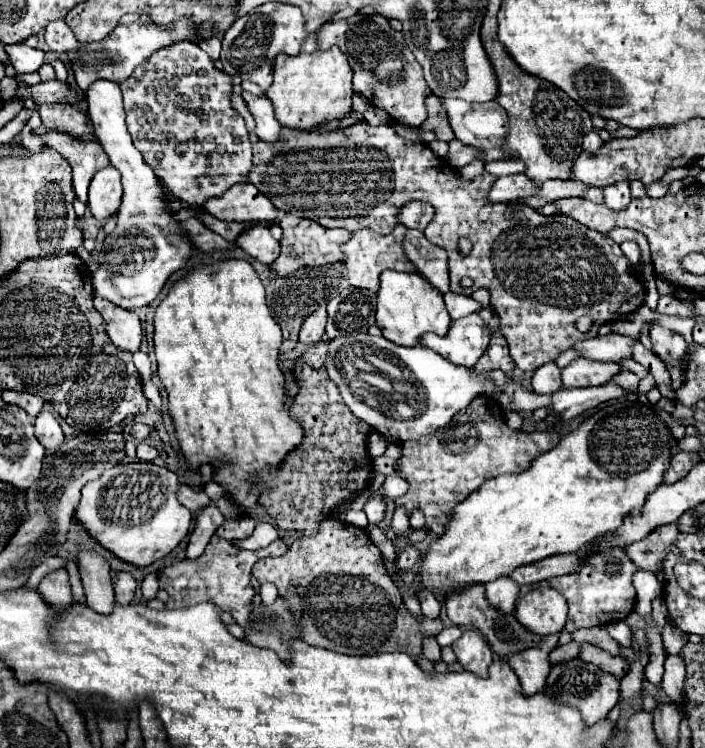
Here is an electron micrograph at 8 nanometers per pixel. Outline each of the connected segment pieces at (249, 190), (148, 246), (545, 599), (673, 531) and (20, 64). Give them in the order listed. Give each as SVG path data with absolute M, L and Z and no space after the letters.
M236 183L224 195L206 199L202 209L222 221L272 221L284 215L252 183Z
M96 79L94 83L90 83L90 87L86 89L86 101L88 101L88 117L94 125L94 133L98 143L102 145L102 149L106 151L106 155L110 157L110 165L114 165L120 175L122 175L122 185L124 185L124 197L122 197L122 205L120 205L120 213L118 213L118 227L114 229L112 235L106 237L104 241L104 251L102 251L102 261L98 265L98 269L92 273L92 287L94 287L94 295L104 297L108 301L112 301L114 305L122 307L122 309L138 309L144 307L148 303L154 301L154 297L160 293L160 289L164 287L166 279L184 265L184 259L190 257L192 247L188 237L182 233L178 221L174 221L168 213L170 209L166 207L166 199L164 199L164 187L160 185L160 181L156 179L154 171L144 163L140 151L132 145L130 133L126 129L124 123L124 109L122 109L122 93L120 87L112 81L106 79Z
M536 587L518 599L516 619L536 635L554 635L564 629L566 623L566 599L550 589Z
M668 523L662 527L656 527L648 537L628 545L628 555L632 561L646 571L652 571L654 575L660 573L660 567L664 563L664 557L668 553L676 553L676 537L678 537L678 525Z
M8 45L4 47L16 73L34 73L40 69L40 65L44 65L44 57L46 53L42 49L32 49L26 45Z

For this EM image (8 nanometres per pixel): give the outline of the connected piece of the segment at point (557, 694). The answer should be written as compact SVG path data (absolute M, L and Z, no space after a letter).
M572 659L572 661L566 661L566 663L560 663L560 665L552 667L544 691L550 697L554 697L556 703L576 707L580 711L580 715L582 715L584 725L592 727L598 721L606 719L606 715L618 703L618 699L620 699L620 679L610 675L610 673L604 673L596 665L588 665L588 663L580 661L580 659Z

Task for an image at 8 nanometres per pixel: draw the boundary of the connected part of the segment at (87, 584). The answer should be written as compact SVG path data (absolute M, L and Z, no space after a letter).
M82 547L78 553L78 571L86 593L86 603L98 613L112 613L114 589L108 561L96 551L88 551Z

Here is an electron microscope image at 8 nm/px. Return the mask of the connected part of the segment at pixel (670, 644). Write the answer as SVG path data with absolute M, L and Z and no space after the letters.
M670 623L664 627L662 631L662 641L664 641L664 647L668 653L680 653L682 647L688 643L688 635L678 631L678 627L672 627Z

